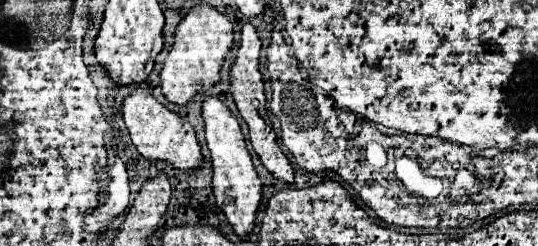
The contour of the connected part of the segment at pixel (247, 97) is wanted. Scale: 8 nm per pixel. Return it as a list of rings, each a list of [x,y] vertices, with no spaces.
[[[247,22],[241,30],[241,46],[239,46],[239,54],[237,60],[231,68],[231,92],[233,92],[233,100],[239,108],[239,114],[243,116],[243,120],[249,126],[249,140],[253,144],[255,154],[259,156],[261,164],[273,174],[273,178],[285,182],[285,184],[293,184],[293,166],[287,160],[287,156],[281,152],[279,144],[277,144],[277,136],[275,130],[271,126],[271,120],[267,116],[267,106],[265,106],[265,90],[263,90],[263,76],[259,72],[259,50],[261,50],[261,40],[255,32],[255,28]]]

